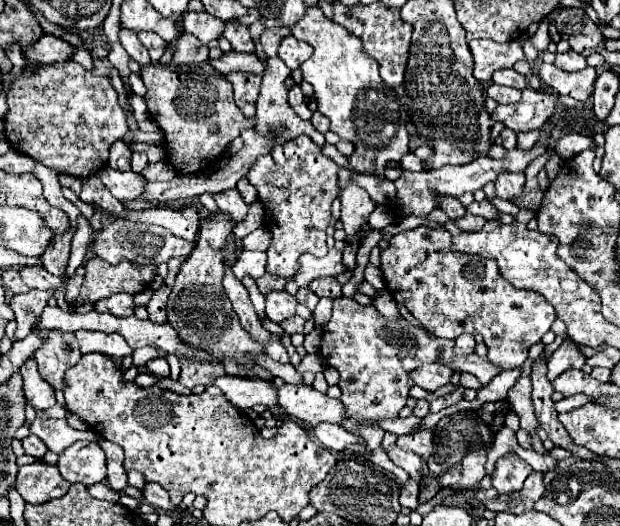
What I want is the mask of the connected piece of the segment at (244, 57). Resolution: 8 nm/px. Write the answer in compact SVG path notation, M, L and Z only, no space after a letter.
M224 53L220 59L208 59L208 63L220 71L220 73L228 73L228 71L246 71L246 73L254 73L254 75L262 75L266 71L266 67L258 61L258 57L252 53Z

